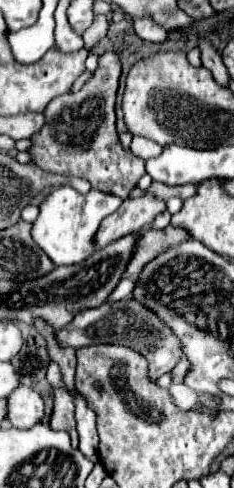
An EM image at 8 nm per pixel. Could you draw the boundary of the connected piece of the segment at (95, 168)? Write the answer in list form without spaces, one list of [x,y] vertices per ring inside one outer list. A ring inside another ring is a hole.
[[[106,52],[100,58],[100,68],[94,72],[92,80],[86,82],[78,92],[62,94],[54,98],[46,110],[44,110],[44,126],[40,132],[36,132],[30,140],[32,146],[28,148],[28,154],[32,158],[32,164],[46,172],[62,174],[62,176],[78,176],[92,184],[92,188],[108,194],[116,194],[120,198],[128,198],[130,190],[138,184],[138,180],[144,176],[144,160],[134,156],[132,152],[124,152],[118,132],[116,132],[116,90],[118,90],[118,78],[120,78],[120,60],[114,52]]]

